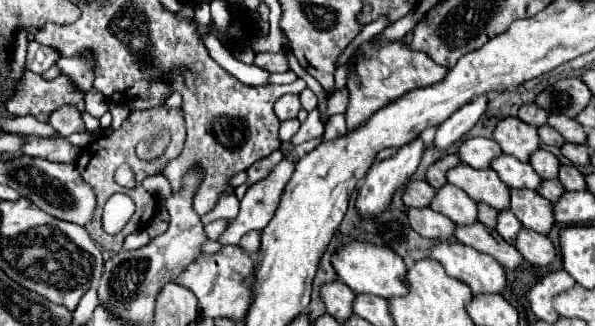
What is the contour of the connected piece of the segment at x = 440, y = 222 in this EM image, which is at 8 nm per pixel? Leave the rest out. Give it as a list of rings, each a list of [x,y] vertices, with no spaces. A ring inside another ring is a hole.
[[[408,208],[408,222],[412,230],[430,240],[450,240],[454,236],[454,222],[434,212],[432,208]]]

